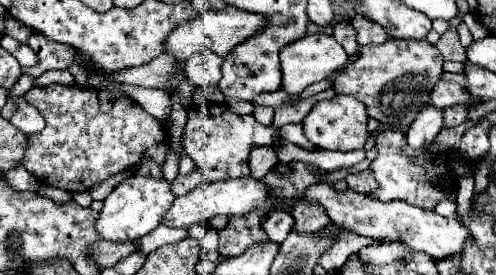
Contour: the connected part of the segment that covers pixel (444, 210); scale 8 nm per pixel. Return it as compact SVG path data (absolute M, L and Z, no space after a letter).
M442 200L435 208L435 212L438 214L447 217L458 219L458 213L454 209L454 202L449 200Z

